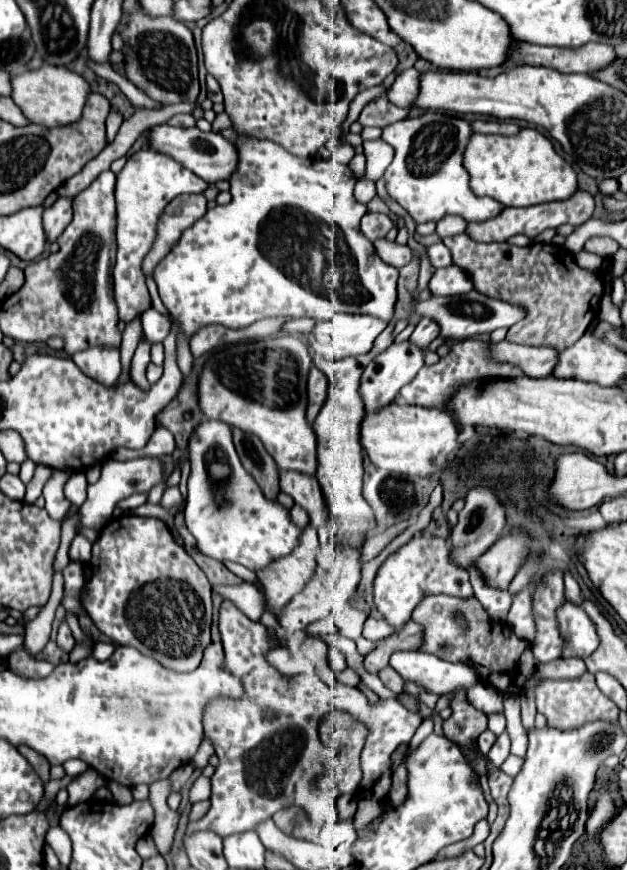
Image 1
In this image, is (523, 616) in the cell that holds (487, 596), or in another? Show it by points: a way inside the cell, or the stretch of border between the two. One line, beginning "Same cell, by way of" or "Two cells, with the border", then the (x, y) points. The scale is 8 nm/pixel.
Two cells, with the border (506, 623), (506, 617), (508, 616), (509, 610), (512, 606), (512, 595)

